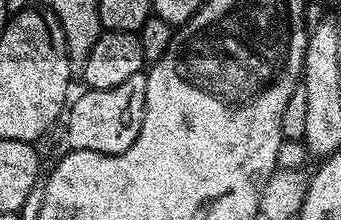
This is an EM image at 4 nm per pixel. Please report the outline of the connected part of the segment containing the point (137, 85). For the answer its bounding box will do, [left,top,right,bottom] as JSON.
[66,74,147,155]

